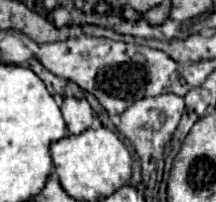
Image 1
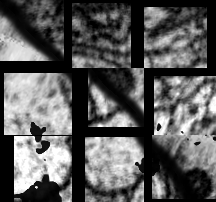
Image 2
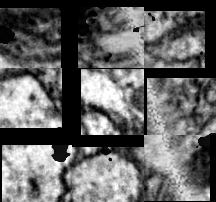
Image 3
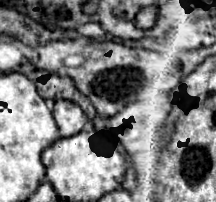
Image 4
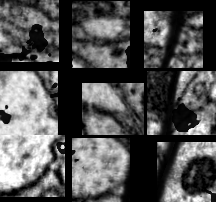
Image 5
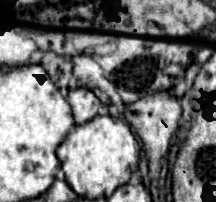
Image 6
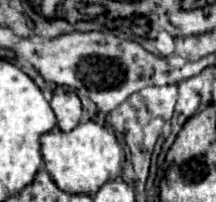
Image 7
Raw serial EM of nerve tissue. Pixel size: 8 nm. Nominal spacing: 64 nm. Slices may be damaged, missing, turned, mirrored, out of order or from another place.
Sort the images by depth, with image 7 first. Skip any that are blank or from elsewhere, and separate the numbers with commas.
7, 2, 1, 4, 6, 3, 5

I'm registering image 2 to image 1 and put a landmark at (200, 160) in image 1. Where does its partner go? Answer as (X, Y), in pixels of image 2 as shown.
(193, 173)

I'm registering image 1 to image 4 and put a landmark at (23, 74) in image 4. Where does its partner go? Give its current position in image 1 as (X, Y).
(33, 70)

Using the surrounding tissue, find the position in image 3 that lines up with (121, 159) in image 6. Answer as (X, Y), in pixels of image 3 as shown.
(124, 190)

